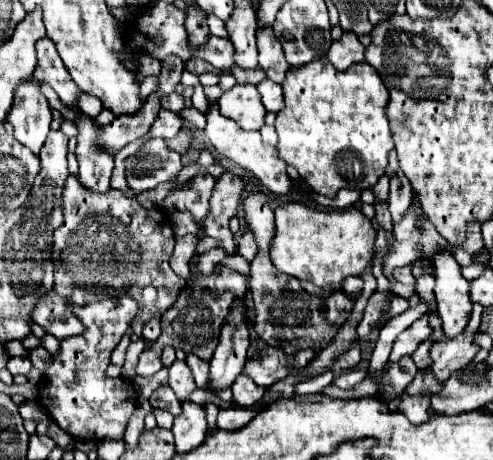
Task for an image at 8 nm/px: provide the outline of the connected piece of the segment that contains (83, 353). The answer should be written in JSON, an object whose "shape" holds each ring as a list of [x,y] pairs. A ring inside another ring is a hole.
{"shape":[[[122,294],[74,308],[74,314],[86,324],[86,332],[60,342],[60,354],[54,356],[44,374],[44,382],[38,386],[38,400],[72,438],[122,440],[128,420],[136,410],[138,394],[130,380],[108,378],[104,372],[111,364],[112,350],[138,314],[138,302],[130,294]]]}

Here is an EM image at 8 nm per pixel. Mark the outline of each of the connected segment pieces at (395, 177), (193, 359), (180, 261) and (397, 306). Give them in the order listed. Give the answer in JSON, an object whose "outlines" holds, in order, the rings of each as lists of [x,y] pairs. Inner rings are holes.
{"outlines":[[[[402,170],[394,172],[390,178],[390,194],[388,194],[388,208],[390,208],[394,224],[398,220],[402,220],[402,216],[410,208],[412,200],[414,200],[414,194],[410,188],[410,180],[406,180]]],[[[186,354],[186,364],[192,368],[192,372],[194,372],[194,380],[196,380],[196,384],[198,384],[199,389],[205,389],[208,386],[209,382],[209,364],[206,360],[202,360],[202,358],[198,358],[196,354]]],[[[188,234],[188,236],[182,236],[182,238],[176,238],[176,246],[174,246],[174,252],[172,252],[172,258],[170,258],[170,264],[174,268],[174,272],[182,278],[188,278],[190,274],[190,258],[194,256],[196,252],[196,244],[198,244],[198,238],[194,234]]],[[[394,296],[394,298],[390,300],[390,308],[388,308],[388,314],[386,314],[386,318],[392,318],[392,316],[396,316],[396,314],[404,312],[406,308],[408,308],[408,302],[406,302],[406,298]]]]}

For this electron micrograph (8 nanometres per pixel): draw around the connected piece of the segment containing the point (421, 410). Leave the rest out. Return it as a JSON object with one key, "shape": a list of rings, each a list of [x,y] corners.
{"shape":[[[428,392],[420,396],[404,396],[400,402],[400,412],[412,422],[412,424],[424,424],[430,420],[430,402]]]}

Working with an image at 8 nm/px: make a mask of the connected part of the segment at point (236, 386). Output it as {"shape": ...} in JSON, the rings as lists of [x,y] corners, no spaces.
{"shape":[[[240,374],[240,376],[234,380],[234,384],[232,384],[234,400],[236,400],[240,406],[252,406],[252,404],[256,404],[256,402],[264,396],[264,390],[266,390],[266,388],[254,384],[254,382],[250,380],[250,376],[246,376],[246,374]]]}

